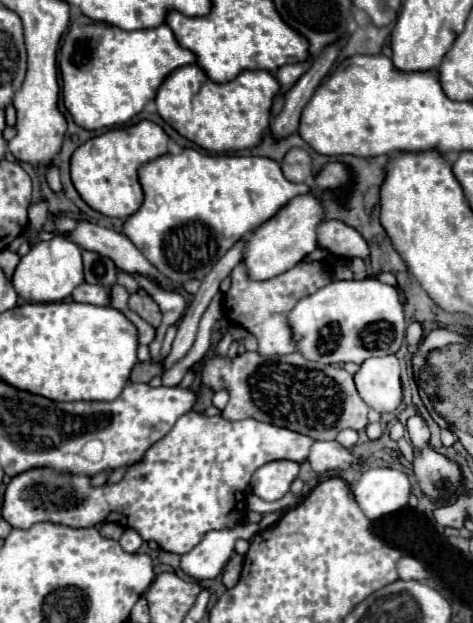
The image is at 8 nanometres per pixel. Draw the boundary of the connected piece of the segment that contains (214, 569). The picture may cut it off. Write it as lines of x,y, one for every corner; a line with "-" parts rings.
241,522
229,530
213,530
187,554
181,556
181,570
195,580
213,580
217,578
229,558
233,556
233,546
237,538
251,540
259,532
259,524

